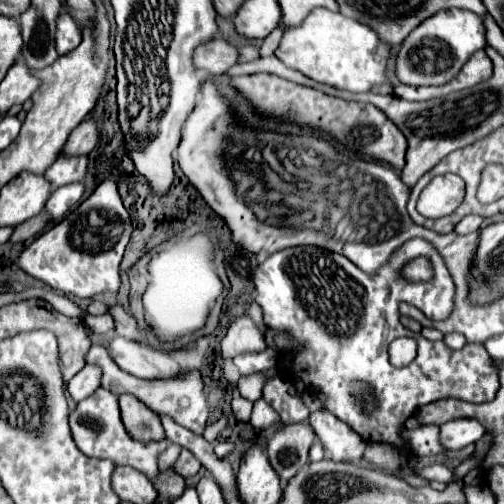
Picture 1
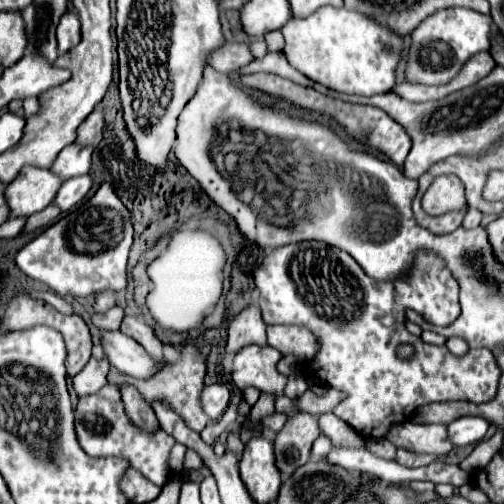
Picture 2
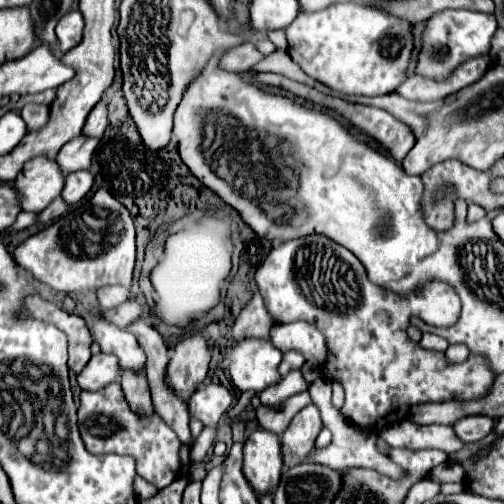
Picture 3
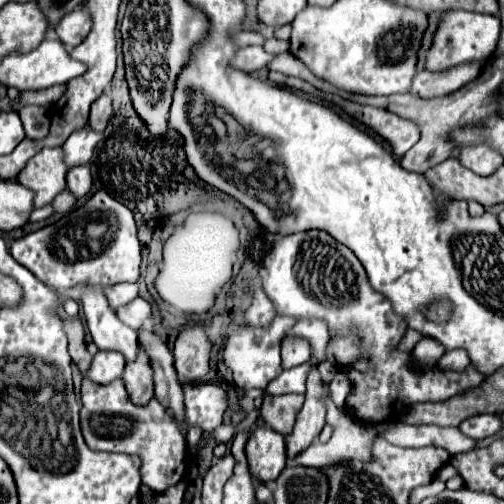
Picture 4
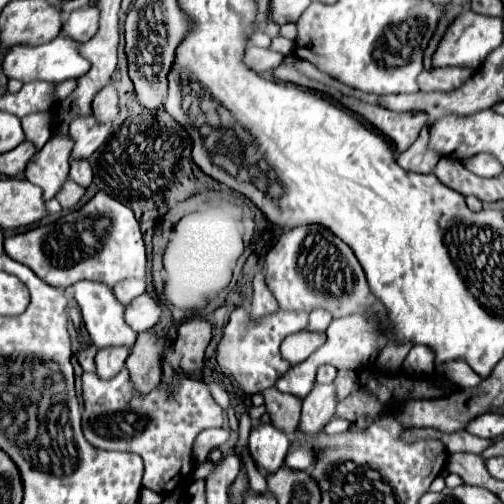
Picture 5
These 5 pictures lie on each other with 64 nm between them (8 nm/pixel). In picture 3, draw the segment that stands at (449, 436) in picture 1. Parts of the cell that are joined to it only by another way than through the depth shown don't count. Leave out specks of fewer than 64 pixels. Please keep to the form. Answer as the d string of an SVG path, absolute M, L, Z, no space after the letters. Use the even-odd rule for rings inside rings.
M468 416L464 420L458 420L452 428L456 432L456 436L462 442L478 442L482 438L486 438L492 432L494 420L488 416Z

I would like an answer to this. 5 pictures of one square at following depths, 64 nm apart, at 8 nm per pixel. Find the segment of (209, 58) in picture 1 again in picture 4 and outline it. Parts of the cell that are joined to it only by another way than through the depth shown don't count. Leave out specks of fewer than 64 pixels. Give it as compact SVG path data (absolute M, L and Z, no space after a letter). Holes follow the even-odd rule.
M246 46L240 48L236 52L236 56L232 58L232 68L240 68L244 72L254 72L254 70L264 70L266 64L272 60L274 56L264 52L260 46Z

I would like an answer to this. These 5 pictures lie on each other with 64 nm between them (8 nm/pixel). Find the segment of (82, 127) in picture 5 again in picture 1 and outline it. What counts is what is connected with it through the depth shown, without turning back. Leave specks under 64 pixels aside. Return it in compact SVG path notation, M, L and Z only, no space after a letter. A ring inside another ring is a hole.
M60 156L44 172L44 178L52 184L52 188L60 188L62 184L80 182L86 176L86 164L88 164L88 158L86 156L74 156L74 158Z

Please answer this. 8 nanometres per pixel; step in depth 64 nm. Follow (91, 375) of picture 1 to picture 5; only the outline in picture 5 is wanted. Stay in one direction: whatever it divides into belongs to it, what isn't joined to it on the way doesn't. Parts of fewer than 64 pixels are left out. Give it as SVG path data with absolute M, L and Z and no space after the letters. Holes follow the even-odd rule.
M104 348L96 352L94 364L96 364L96 374L102 380L110 380L112 376L116 376L122 368L124 362L128 358L128 348Z

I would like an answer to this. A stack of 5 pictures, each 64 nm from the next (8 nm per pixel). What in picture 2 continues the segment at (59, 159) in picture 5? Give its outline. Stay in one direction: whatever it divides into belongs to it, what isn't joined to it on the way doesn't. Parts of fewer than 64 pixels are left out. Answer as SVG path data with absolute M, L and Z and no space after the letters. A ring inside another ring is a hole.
M24 166L20 174L4 190L8 208L12 212L8 220L28 218L44 210L48 204L52 204L52 198L56 196L60 184L60 178L50 170Z

